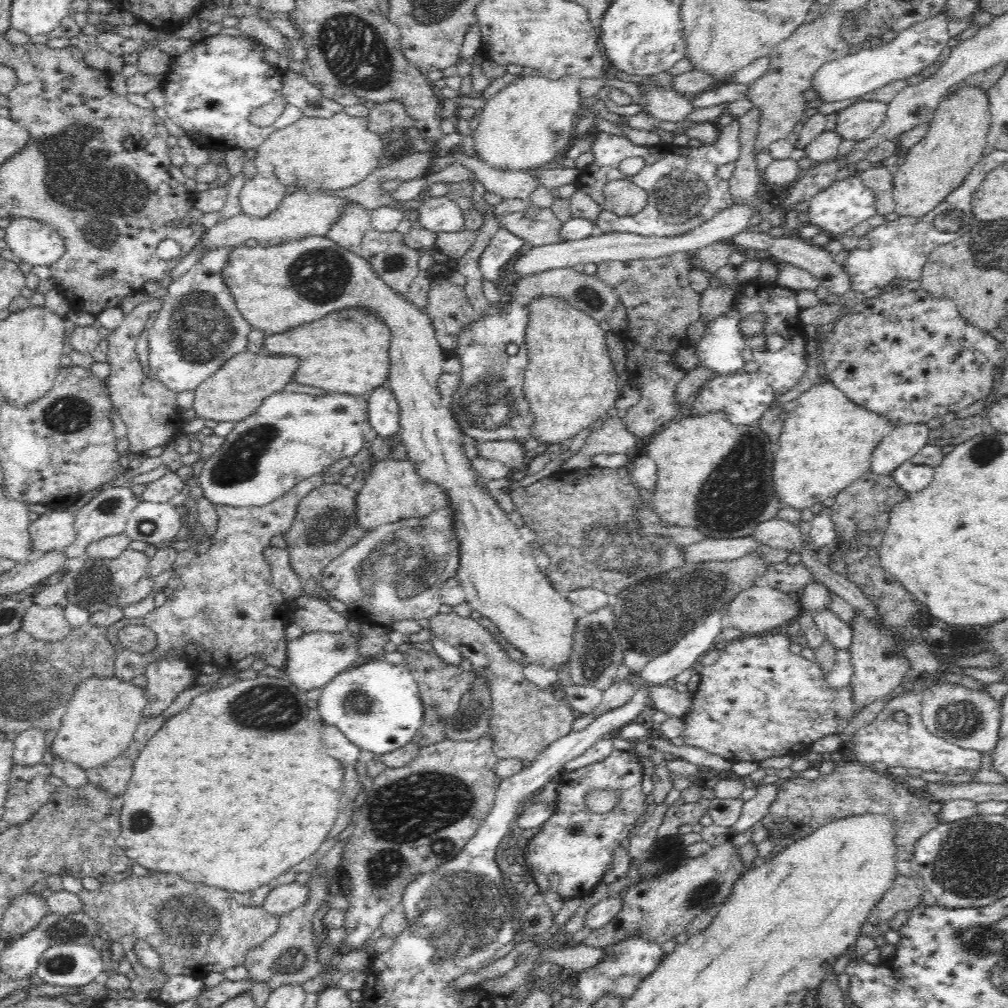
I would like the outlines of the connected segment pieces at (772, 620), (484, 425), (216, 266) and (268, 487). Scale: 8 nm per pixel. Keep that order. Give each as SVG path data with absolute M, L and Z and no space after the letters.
M751 586L740 591L726 608L733 627L756 634L792 622L801 614L796 595L768 586Z
M507 298L504 305L505 307L501 311L492 310L479 321L474 320L458 335L458 346L454 349L462 366L461 379L448 407L463 434L480 443L503 440L518 441L519 438L531 434L535 421L530 403L523 391L525 370L529 361L525 339L530 311L528 311L528 305L521 305L514 298Z
M223 247L220 249L213 249L210 252L206 252L204 256L198 258L198 262L184 274L179 280L173 281L167 288L168 292L163 297L163 303L161 304L161 309L157 312L156 319L153 326L149 329L149 368L153 376L160 380L160 383L164 383L168 389L179 392L184 392L184 390L196 390L199 384L202 384L209 376L212 376L227 360L230 360L233 356L239 355L245 352L248 348L248 336L253 326L243 317L239 311L238 305L235 303L235 298L228 288L228 285L224 283L223 270L228 264L230 251L229 247Z
M276 392L272 396L268 396L268 400L262 402L262 406L258 408L256 414L247 416L235 423L232 432L225 437L224 444L218 449L218 452L204 458L204 466L201 469L199 476L200 487L202 487L202 494L212 504L222 504L233 507L257 507L270 504L273 500L280 498L286 492L296 487L298 482L302 482L311 476L323 473L331 464L342 460L343 458L352 458L357 452L362 450L366 442L364 436L371 429L369 423L369 408L367 400L360 400L359 395L350 394L330 394L330 396L310 396L310 394L302 394L302 392Z

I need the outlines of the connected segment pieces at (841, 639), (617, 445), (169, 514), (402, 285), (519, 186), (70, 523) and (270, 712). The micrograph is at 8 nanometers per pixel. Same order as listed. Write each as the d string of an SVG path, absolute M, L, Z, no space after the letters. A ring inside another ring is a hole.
M820 609L813 612L813 619L820 631L826 635L826 640L833 644L835 650L848 649L853 639L852 627L845 623L834 611Z
M609 417L602 426L590 432L584 445L576 454L565 460L560 470L571 471L590 466L592 458L598 454L628 454L635 456L636 439L624 424L622 418Z
M140 501L128 515L125 533L131 540L158 544L174 538L182 528L183 517L170 502Z
M369 229L362 240L359 255L368 259L374 273L381 280L384 280L391 288L395 289L395 292L404 295L404 297L409 293L410 284L422 270L419 267L420 252L406 246L404 235L397 231L388 233Z
M456 154L457 162L474 172L478 181L490 193L502 196L503 199L528 200L530 194L539 184L539 180L529 171L501 171L485 166L484 161L466 154Z
M54 510L31 521L29 535L35 555L70 546L76 540L74 518L69 511Z
M257 675L254 680L240 680L232 685L196 696L187 708L169 718L164 728L160 728L160 732L156 732L152 740L148 742L148 746L140 752L134 766L134 776L124 794L122 832L116 839L116 844L124 849L128 858L149 869L150 872L176 873L181 877L184 876L184 880L202 882L202 884L230 892L252 892L260 886L267 885L270 880L288 872L292 866L296 866L304 858L312 856L320 848L320 844L326 840L334 820L338 818L340 790L342 790L345 768L342 768L342 764L336 758L324 752L326 750L324 742L320 742L321 730L322 726L316 724L316 720L312 720L312 708L308 708L306 691L297 688L288 676L277 678ZM141 816L150 818L148 828L139 824Z

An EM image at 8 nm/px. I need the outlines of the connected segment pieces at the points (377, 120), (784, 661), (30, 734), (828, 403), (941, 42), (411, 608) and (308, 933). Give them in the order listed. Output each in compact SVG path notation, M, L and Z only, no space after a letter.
M397 101L377 104L368 110L367 127L370 132L384 134L392 129L408 129L415 125L415 118L412 118L404 108L404 105Z
M782 633L763 637L756 637L754 635L749 637L746 635L742 638L734 639L728 646L719 650L719 659L716 663L706 666L701 670L701 680L697 687L698 690L693 694L691 712L686 717L682 718L684 731L681 733L680 737L684 740L684 745L704 749L733 764L745 761L760 763L767 758L804 753L806 750L810 750L813 742L828 735L840 734L846 726L848 726L849 722L855 718L855 715L861 712L861 708L855 704L853 691L850 686L840 688L840 690L831 690L825 680L826 673L822 671L822 668L816 663L816 660L808 660L802 657L802 655L792 653L792 651L790 651L791 643L787 635L782 635Z
M40 728L22 731L13 742L15 766L34 766L42 763L46 754L46 732Z
M825 380L803 392L796 400L791 401L791 404L794 408L788 412L788 418L783 422L780 450L774 460L772 483L784 506L817 509L827 498L836 498L870 469L870 460L876 445L895 428L888 418L852 402L839 388Z
M945 13L928 16L922 22L912 24L910 28L898 32L898 36L890 42L883 42L880 46L871 49L865 45L855 54L848 54L832 62L823 64L811 82L811 88L818 92L818 99L823 102L842 102L874 92L892 80L906 80L928 68L938 60L946 49L950 40L948 33L948 20Z
M446 507L422 518L400 519L371 528L360 542L338 554L324 567L320 580L322 587L330 592L330 596L347 604L348 618L361 622L390 626L397 620L432 618L439 613L438 608L443 603L439 593L440 587L456 575L460 566L460 542L452 527L452 518L452 509Z
M316 871L311 872L311 879L307 882L309 888L308 900L302 906L291 910L279 918L276 932L262 944L248 950L244 967L250 974L249 978L256 982L266 982L272 989L284 984L300 984L318 977L326 971L318 963L316 936L312 929L312 918L318 912L318 908L324 904L326 894L329 894L328 876L318 875Z

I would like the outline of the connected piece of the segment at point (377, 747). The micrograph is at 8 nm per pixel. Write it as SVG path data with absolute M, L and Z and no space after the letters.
M370 660L335 676L329 684L323 686L321 692L317 709L322 723L336 726L353 744L373 754L394 752L409 744L424 722L424 706L420 699L419 685L406 664L392 665L386 661Z

